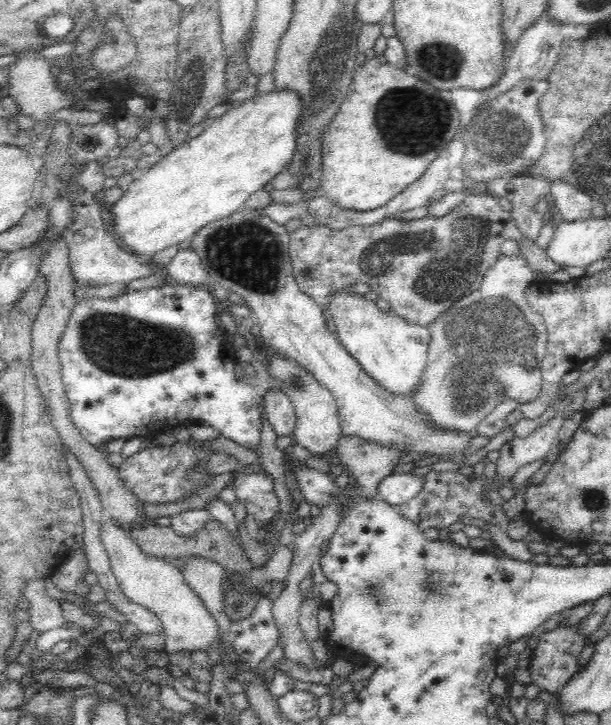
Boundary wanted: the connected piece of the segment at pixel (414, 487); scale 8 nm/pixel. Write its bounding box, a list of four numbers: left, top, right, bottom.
[376,473,424,508]

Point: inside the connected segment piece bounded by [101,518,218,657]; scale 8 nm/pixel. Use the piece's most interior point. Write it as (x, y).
(155, 583)

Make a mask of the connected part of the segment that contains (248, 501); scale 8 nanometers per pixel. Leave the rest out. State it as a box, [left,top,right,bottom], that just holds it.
[232,474,278,525]

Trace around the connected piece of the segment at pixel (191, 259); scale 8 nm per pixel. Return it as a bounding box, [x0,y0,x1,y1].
[166,247,229,299]

